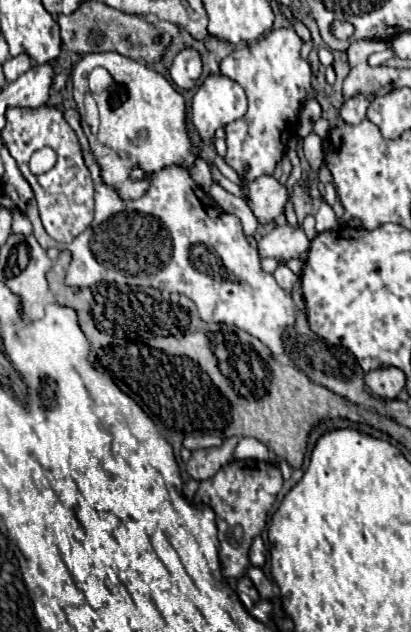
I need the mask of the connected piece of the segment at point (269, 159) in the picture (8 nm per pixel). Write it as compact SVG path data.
M272 29L268 35L264 35L260 41L254 41L252 45L242 45L234 49L222 63L220 63L220 75L236 81L242 85L242 89L248 95L248 113L234 121L232 125L226 127L226 143L228 143L228 153L226 153L226 163L238 173L238 177L246 183L256 181L262 175L272 175L276 163L284 157L286 145L290 137L296 133L300 109L304 101L310 97L312 85L310 85L310 65L300 57L302 49L302 39L296 35L294 29Z

